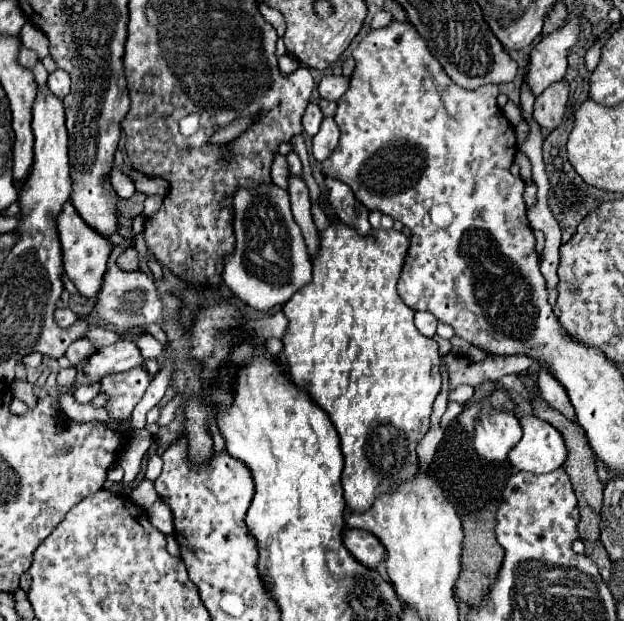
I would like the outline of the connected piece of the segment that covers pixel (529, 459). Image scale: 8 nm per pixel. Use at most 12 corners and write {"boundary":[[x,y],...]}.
{"boundary":[[521,417],[523,437],[509,453],[513,467],[551,473],[567,449],[553,425]]}

